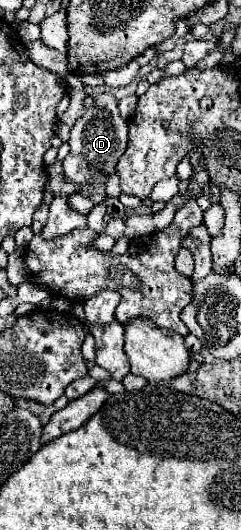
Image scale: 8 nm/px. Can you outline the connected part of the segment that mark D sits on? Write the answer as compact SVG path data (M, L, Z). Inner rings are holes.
M103 92L95 96L95 104L85 110L85 114L75 122L69 134L69 154L63 160L65 176L81 186L81 194L91 198L95 204L103 202L105 196L105 180L115 172L119 158L127 148L127 122L119 116L117 98L111 92Z

